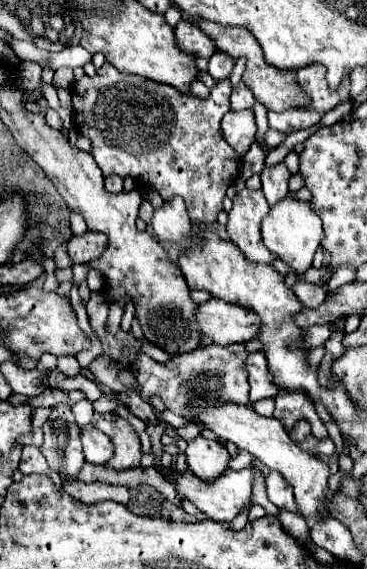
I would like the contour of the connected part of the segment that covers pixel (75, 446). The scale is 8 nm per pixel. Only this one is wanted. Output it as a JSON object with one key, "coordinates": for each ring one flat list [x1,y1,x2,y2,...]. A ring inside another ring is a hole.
{"coordinates":[[57,404,43,424,45,440,41,444,41,454,47,458,51,472,65,476,67,482,77,482,77,474,85,464,79,432,81,428,67,404]]}

